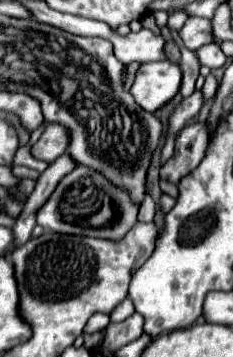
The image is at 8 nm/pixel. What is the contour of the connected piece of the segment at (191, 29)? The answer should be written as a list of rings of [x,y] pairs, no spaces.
[[[193,16],[185,22],[185,26],[179,30],[179,36],[189,50],[199,50],[201,46],[215,42],[211,20],[197,18],[197,16]]]

